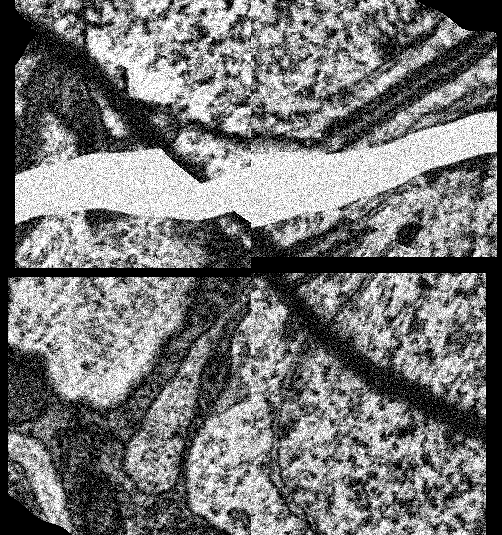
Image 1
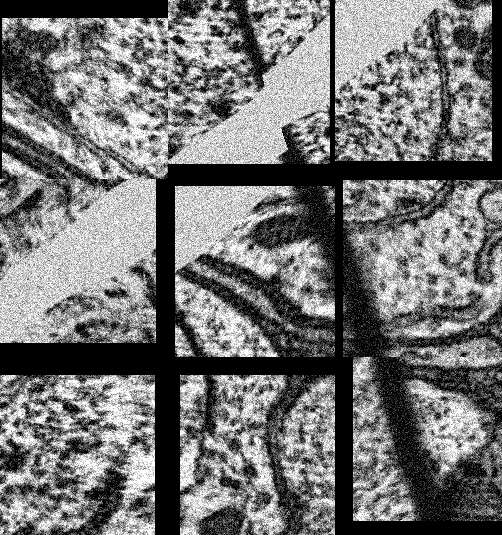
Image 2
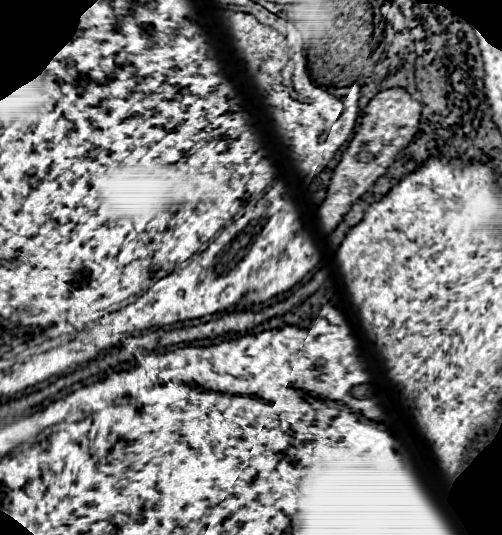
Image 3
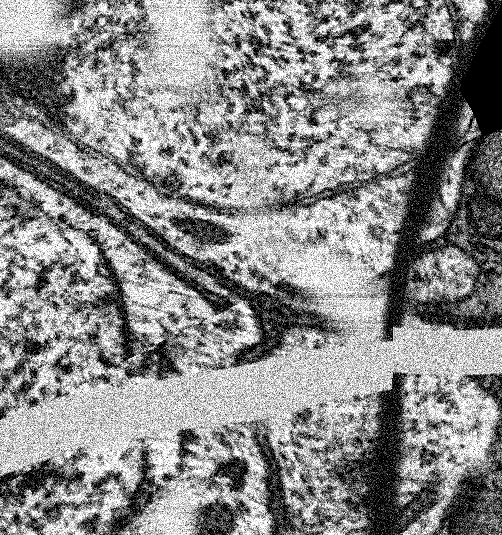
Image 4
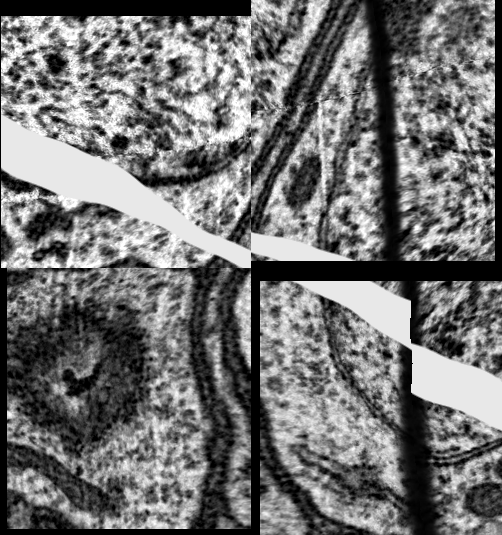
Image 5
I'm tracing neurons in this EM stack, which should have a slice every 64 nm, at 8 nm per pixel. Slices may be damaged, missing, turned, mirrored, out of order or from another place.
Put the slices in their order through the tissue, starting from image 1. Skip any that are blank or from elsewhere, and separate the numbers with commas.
1, 3, 2, 4, 5

